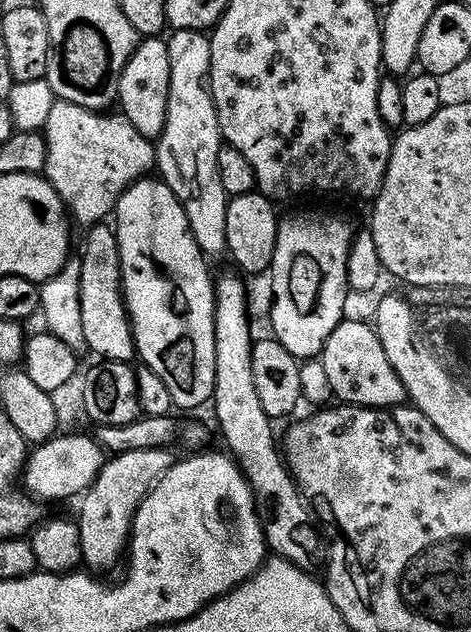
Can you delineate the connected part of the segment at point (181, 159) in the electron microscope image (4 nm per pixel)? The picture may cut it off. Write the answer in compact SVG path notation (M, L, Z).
M177 30L168 36L171 81L167 97L167 117L155 140L155 171L166 183L187 213L187 225L206 257L226 254L227 196L219 182L217 162L223 145L219 117L215 113L213 94L209 91L210 45L202 31Z

